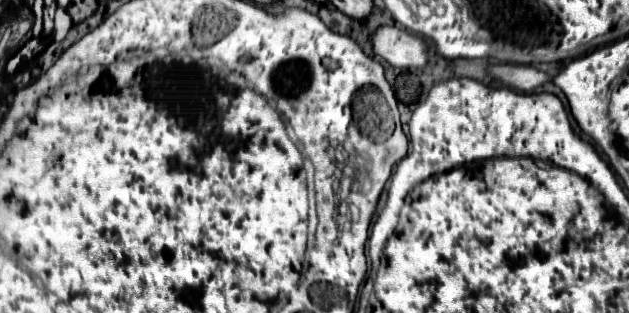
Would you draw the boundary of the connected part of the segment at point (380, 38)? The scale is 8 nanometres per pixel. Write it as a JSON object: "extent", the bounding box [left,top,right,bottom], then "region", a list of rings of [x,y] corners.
{"extent":[372,24,428,68],"region":[[[388,24],[376,28],[372,36],[372,50],[392,66],[416,68],[424,66],[424,62],[428,60],[426,46],[420,38]]]}

